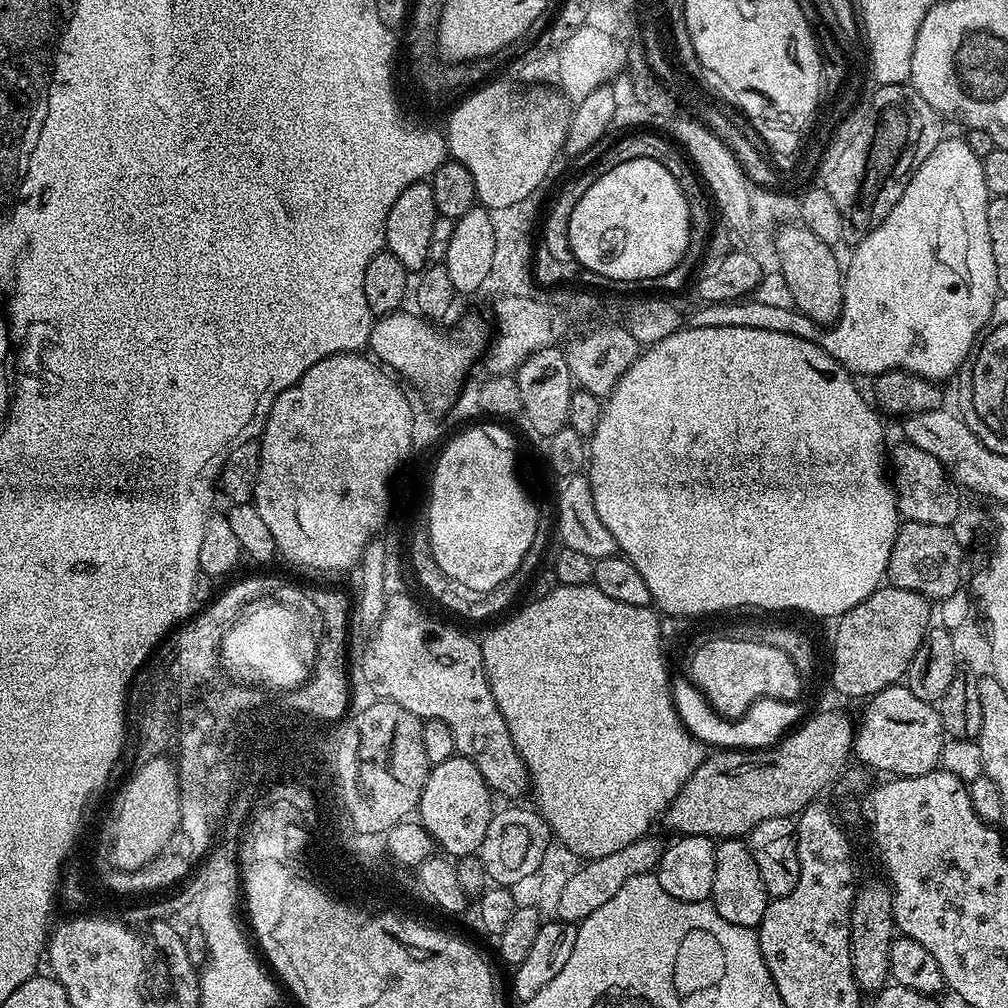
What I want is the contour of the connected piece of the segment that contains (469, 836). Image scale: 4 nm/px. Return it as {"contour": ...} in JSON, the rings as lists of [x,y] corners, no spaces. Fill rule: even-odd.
{"contour":[[[459,754],[446,762],[431,765],[426,786],[420,795],[418,820],[432,837],[435,847],[449,858],[479,853],[487,826],[494,813],[493,793],[478,774],[478,766]]]}

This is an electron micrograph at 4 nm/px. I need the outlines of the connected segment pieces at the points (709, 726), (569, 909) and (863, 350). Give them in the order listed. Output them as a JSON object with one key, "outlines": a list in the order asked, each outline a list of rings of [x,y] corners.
{"outlines":[[[[691,679],[671,681],[672,701],[685,728],[697,741],[720,750],[759,750],[777,743],[801,719],[800,704],[791,700],[755,700],[739,718],[725,718],[704,699]]],[[[649,834],[641,836],[639,840],[629,840],[623,846],[613,847],[616,848],[613,852],[608,852],[589,864],[588,861],[581,863],[574,878],[566,882],[566,887],[558,897],[555,915],[565,922],[579,922],[594,914],[594,910],[598,910],[598,906],[606,906],[606,902],[610,902],[610,898],[614,898],[614,894],[618,894],[618,890],[628,880],[644,878],[655,873],[665,847],[665,841],[660,841],[655,834]]],[[[945,138],[940,141],[934,150],[916,169],[904,188],[902,198],[886,214],[886,218],[875,228],[871,234],[851,249],[852,257],[846,260],[844,272],[844,308],[840,311],[840,319],[831,325],[829,334],[822,340],[824,351],[829,352],[849,372],[857,377],[869,376],[875,378],[888,371],[906,371],[924,379],[943,382],[947,376],[952,376],[960,367],[965,367],[966,361],[971,357],[981,330],[986,326],[990,314],[994,310],[1000,296],[998,290],[998,273],[994,270],[994,250],[990,247],[990,226],[986,218],[988,209],[988,187],[986,178],[982,174],[982,158],[966,146],[962,138]]]]}

